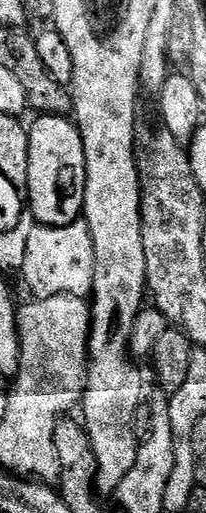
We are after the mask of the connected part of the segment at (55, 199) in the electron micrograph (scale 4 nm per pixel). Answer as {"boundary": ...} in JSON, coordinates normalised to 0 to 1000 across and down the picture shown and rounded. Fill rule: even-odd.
{"boundary":[[[194,222],[170,242],[141,248],[141,353],[131,355],[126,394],[141,419],[175,437],[218,442],[311,442],[388,433],[413,392],[413,283],[379,248],[330,226]]]}

